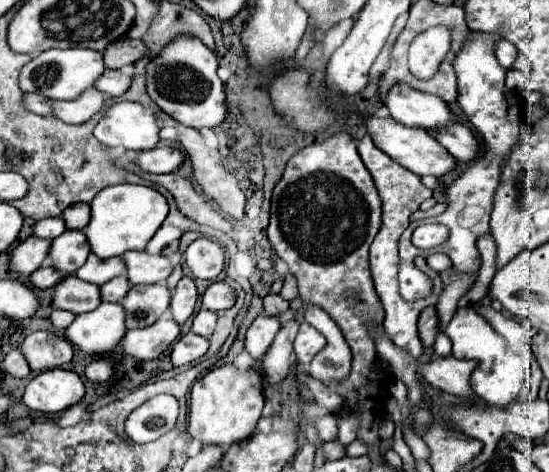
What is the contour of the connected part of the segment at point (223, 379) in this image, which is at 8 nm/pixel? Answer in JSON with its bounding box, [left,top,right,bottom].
[187,364,263,446]

